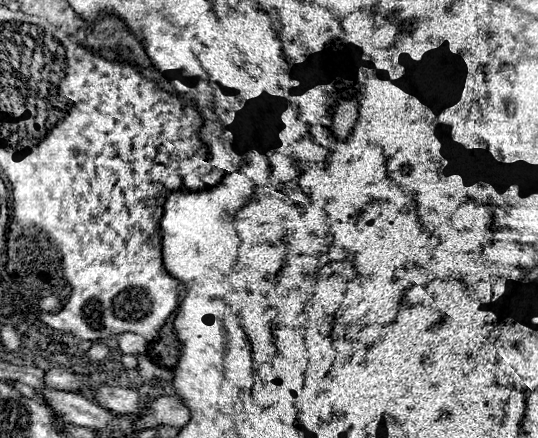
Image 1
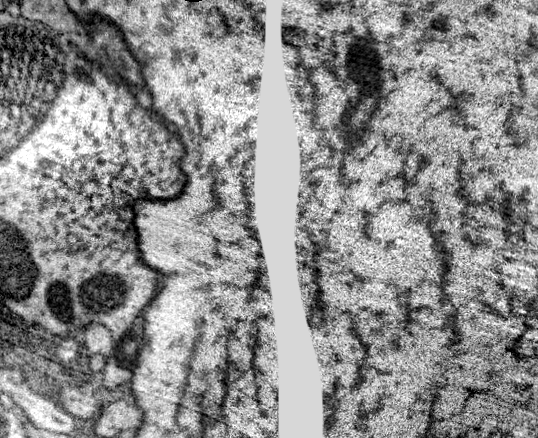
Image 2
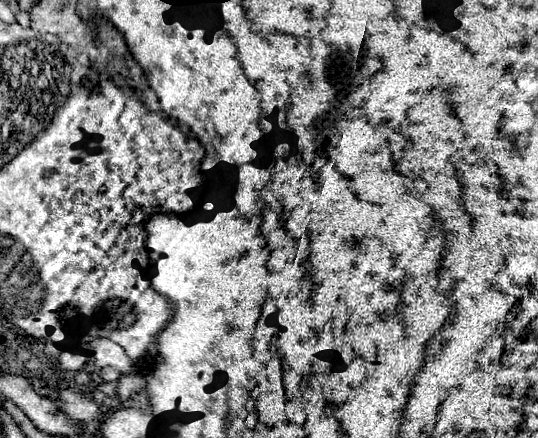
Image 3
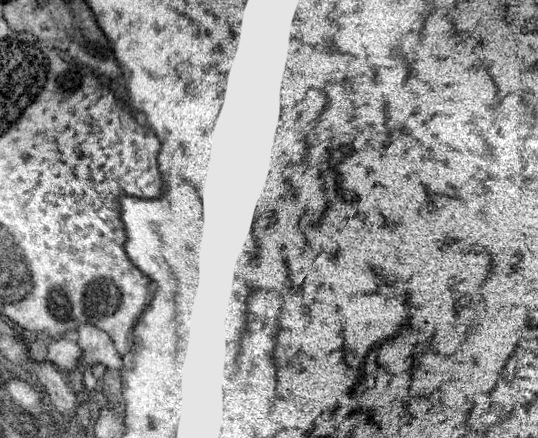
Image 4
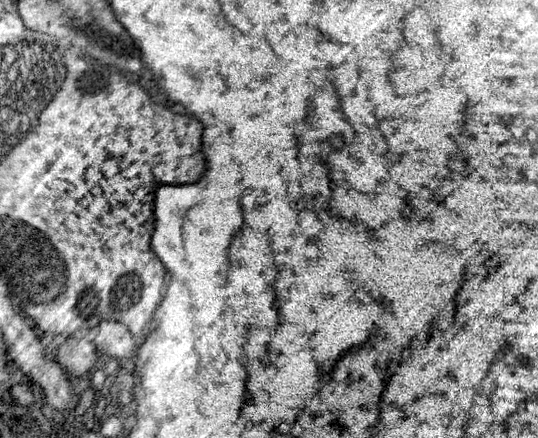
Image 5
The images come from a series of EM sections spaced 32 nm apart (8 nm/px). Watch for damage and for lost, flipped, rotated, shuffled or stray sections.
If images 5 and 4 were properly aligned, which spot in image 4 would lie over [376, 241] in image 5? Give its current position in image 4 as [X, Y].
[396, 235]

